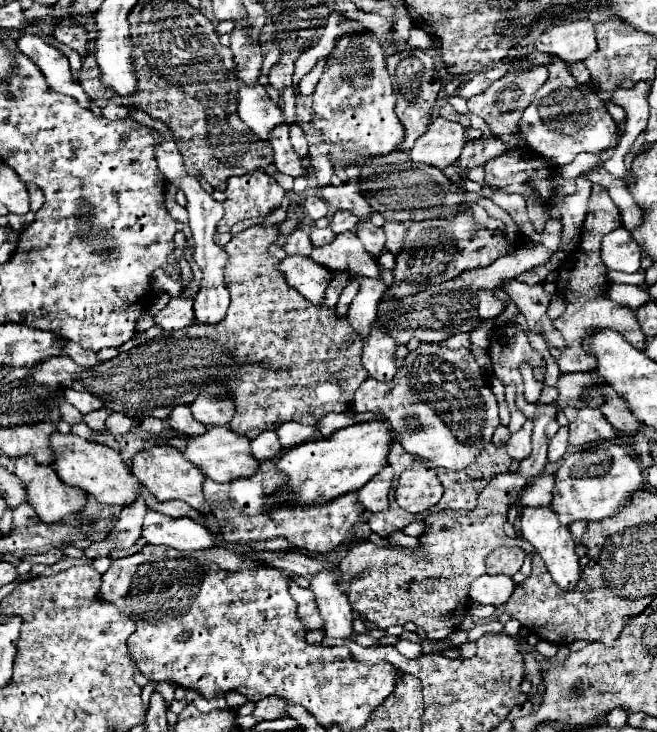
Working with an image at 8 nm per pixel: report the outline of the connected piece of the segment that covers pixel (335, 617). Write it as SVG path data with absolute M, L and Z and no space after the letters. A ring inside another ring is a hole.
M320 572L312 578L310 590L316 596L320 616L324 618L324 632L330 638L352 638L352 608L348 598L338 590L334 572Z

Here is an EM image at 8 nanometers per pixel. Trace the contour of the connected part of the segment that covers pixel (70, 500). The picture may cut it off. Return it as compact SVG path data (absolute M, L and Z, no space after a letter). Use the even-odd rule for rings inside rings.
M22 456L16 460L16 470L14 474L26 484L26 490L28 490L28 502L30 506L36 510L38 518L44 522L44 524L54 524L54 522L60 522L62 518L66 518L68 514L74 514L78 510L82 510L82 506L86 504L86 492L78 486L68 486L64 484L58 474L54 472L52 466L44 466L44 464L38 464L32 456Z

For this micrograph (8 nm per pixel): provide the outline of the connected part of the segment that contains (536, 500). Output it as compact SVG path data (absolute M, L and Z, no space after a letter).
M538 476L534 478L534 482L524 490L524 494L520 496L520 506L548 506L550 504L550 492L554 488L554 476Z

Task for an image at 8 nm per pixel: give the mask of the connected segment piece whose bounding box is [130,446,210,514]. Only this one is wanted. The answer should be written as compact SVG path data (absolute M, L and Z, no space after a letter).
M152 446L148 450L138 452L132 458L132 474L142 482L142 486L146 486L160 502L166 500L182 500L188 502L190 506L194 506L198 512L208 514L210 506L202 494L202 482L204 482L204 474L194 468L180 450L176 450L174 446Z

